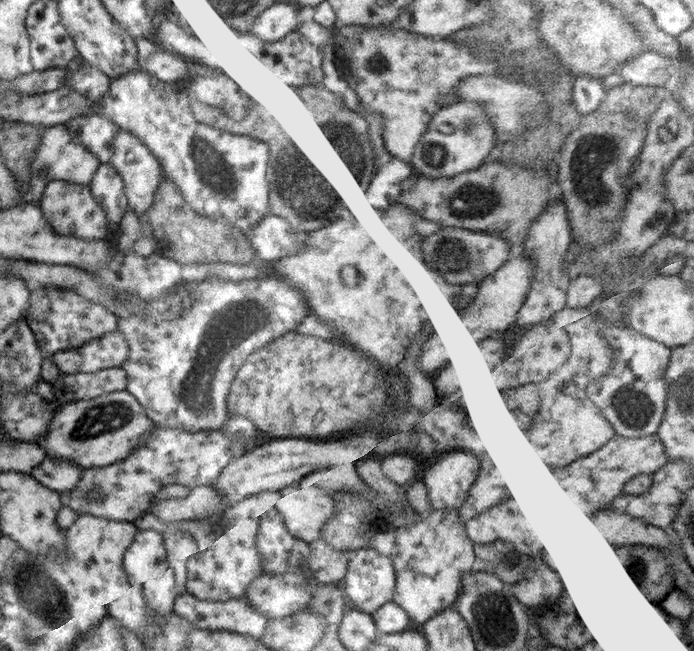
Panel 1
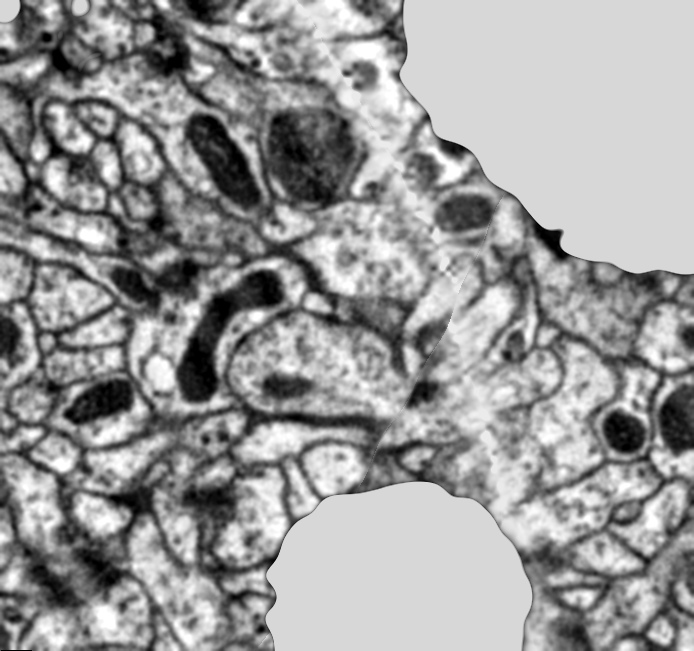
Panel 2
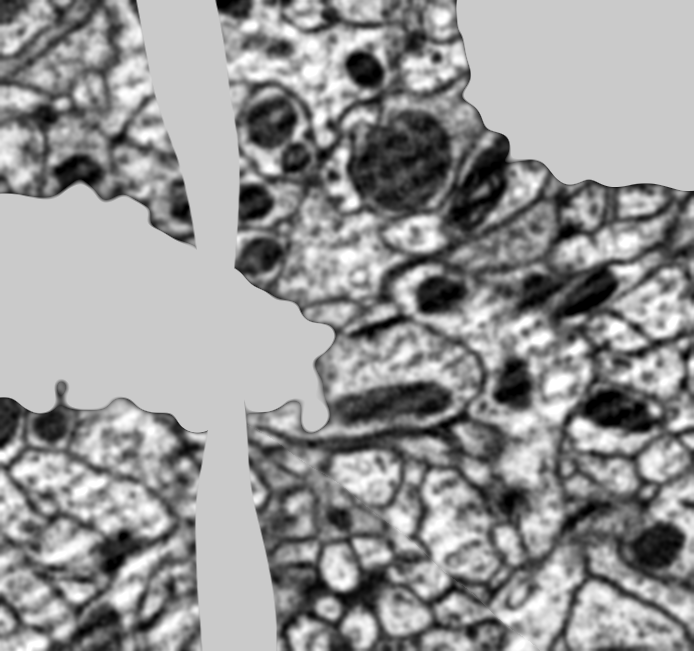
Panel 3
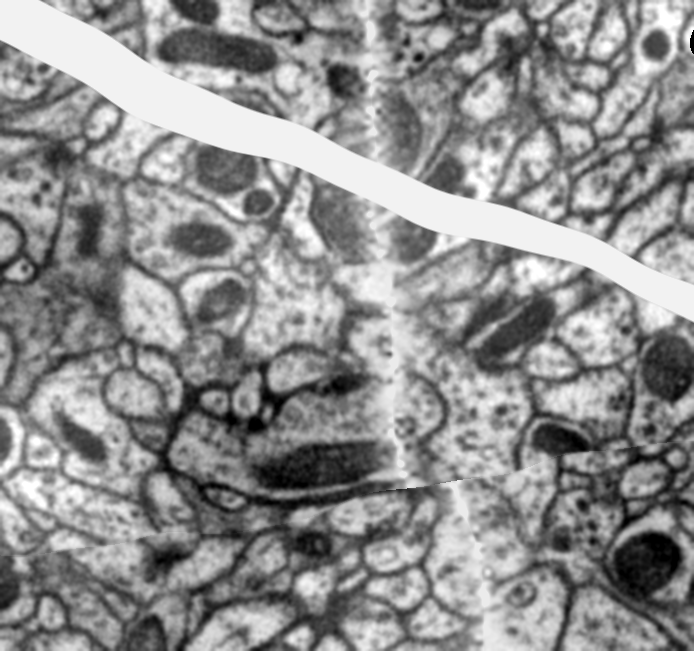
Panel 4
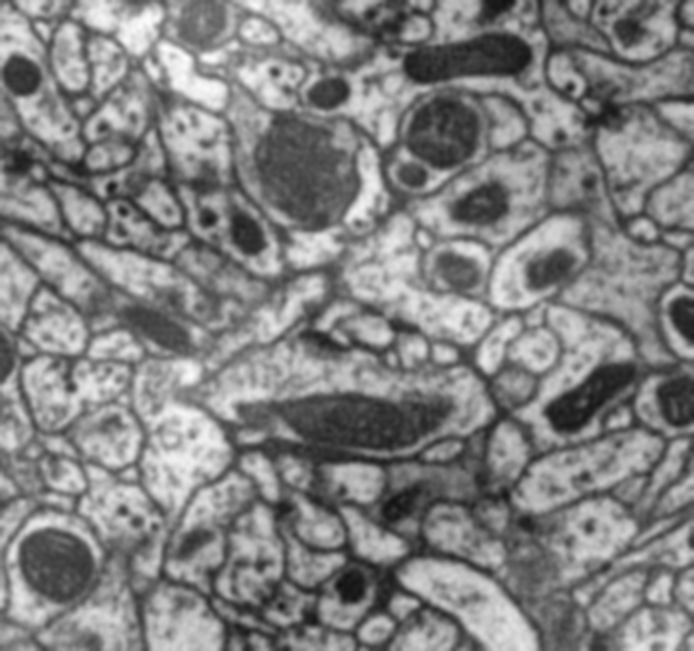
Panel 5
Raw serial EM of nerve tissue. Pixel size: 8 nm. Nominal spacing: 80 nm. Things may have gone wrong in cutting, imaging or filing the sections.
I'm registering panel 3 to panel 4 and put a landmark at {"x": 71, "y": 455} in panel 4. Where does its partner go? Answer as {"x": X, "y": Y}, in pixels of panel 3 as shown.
{"x": 82, "y": 431}

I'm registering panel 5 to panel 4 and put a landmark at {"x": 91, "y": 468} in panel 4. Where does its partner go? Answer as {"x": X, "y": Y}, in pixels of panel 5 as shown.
{"x": 575, "y": 430}

